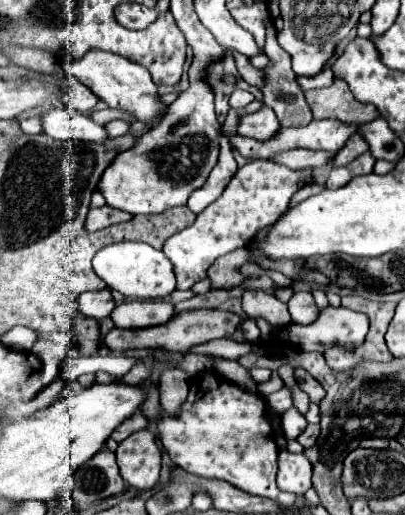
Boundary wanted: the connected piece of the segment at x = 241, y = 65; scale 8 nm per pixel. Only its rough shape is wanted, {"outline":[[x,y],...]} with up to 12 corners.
{"outline":[[237,51],[235,63],[239,75],[261,89],[267,73],[249,63],[249,59]]}

